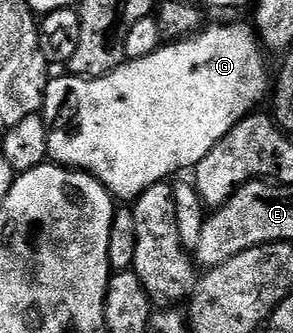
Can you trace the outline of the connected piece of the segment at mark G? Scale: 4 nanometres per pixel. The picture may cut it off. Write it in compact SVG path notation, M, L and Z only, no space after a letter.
M249 22L248 24L234 23L231 27L208 27L190 35L189 38L180 39L178 42L167 42L159 47L156 53L152 53L148 57L131 59L117 67L112 73L101 75L98 79L84 79L69 73L63 73L59 79L51 78L45 91L45 106L47 108L55 107L54 123L52 119L52 130L48 137L49 158L59 167L87 171L88 174L94 175L118 201L133 201L144 193L144 189L169 180L171 178L169 175L174 175L177 171L184 170L185 167L187 169L197 167L203 157L234 128L234 124L251 114L257 108L254 106L265 95L267 98L272 87L272 75L266 72L267 52L255 34L255 28Z

